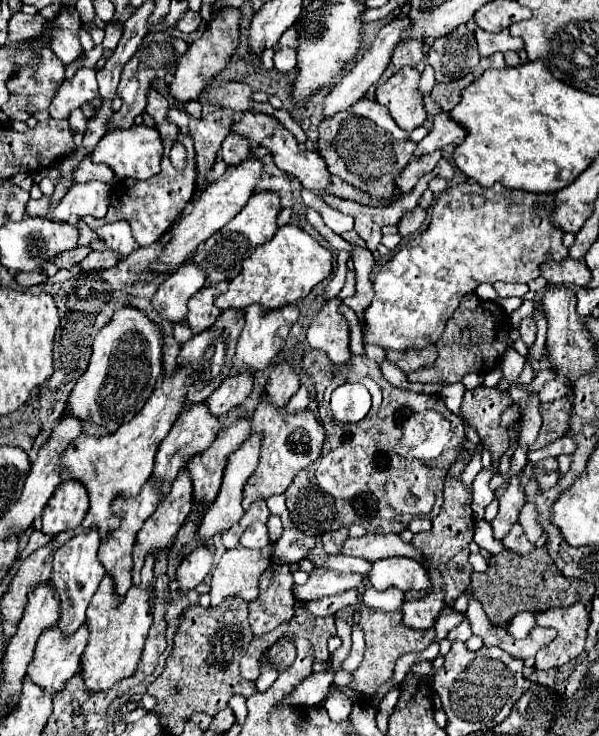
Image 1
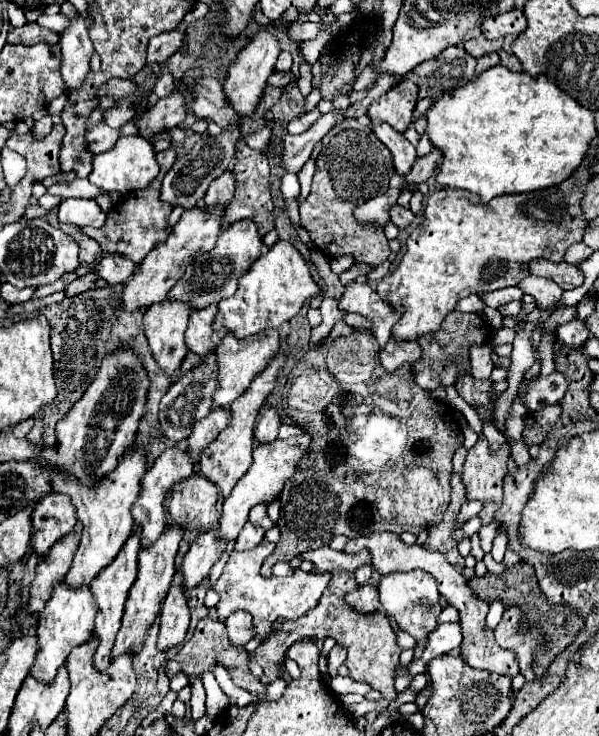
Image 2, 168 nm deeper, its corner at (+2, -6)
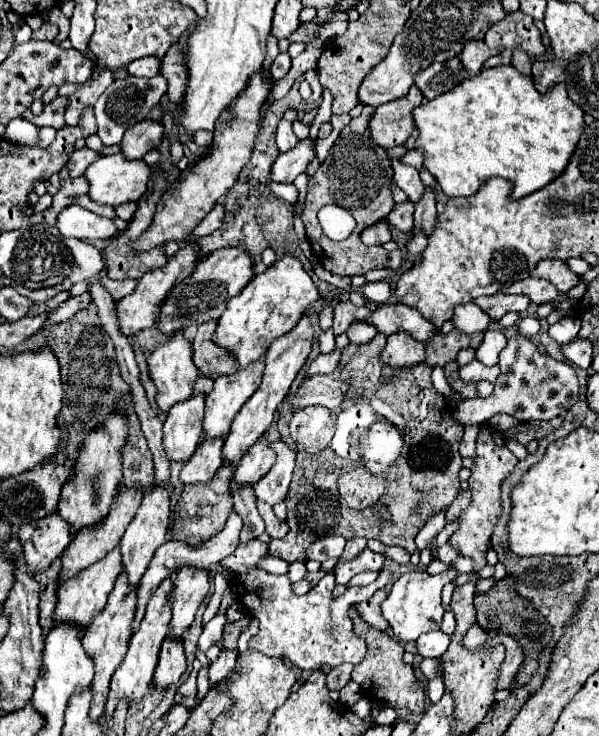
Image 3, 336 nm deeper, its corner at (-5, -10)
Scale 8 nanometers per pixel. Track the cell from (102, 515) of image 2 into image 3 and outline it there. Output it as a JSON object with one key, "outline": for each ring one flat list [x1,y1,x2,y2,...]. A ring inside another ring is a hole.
{"outline":[[115,547,99,563,93,563,91,567,85,567,73,579,65,579,57,589,57,599,59,601,57,601,57,607,55,607,55,613,53,613,53,621,55,623,61,623,61,621,77,623,85,631,91,617,105,607,107,597,113,589,115,577,121,571,123,571,123,561,121,561,121,555,119,555,119,547]]}

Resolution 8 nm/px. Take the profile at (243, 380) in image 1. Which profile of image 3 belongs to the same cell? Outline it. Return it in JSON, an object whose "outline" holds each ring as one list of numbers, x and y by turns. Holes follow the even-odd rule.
{"outline":[[203,439,201,445,195,449,195,455,183,465,181,481,183,483,209,481,215,475,215,471,223,465,221,449,223,449,223,439]]}

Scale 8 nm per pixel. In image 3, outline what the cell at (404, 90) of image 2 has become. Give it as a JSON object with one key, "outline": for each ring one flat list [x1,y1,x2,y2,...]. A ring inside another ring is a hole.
{"outline":[[413,85,405,97,379,105,369,121,371,139,381,147,403,145,415,129,411,111,423,101,421,91]]}

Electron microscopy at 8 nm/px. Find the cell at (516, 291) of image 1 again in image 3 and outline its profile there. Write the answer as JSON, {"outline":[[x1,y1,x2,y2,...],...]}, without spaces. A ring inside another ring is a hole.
{"outline":[[495,293,495,295,487,295,487,297,479,297,475,299,475,303,493,319,499,321,505,313,509,311,517,311,523,313,529,307,529,299,525,295,503,295,503,293]]}

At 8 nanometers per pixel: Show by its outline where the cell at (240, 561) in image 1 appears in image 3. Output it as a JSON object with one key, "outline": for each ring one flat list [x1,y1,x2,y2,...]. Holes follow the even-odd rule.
{"outline":[[253,539,249,543,241,543,227,559,221,561,221,565,231,571,231,587,237,593,237,599,249,615,259,621,259,633,249,639,249,647,269,657,285,657,299,669,319,669,323,665,337,667,345,661,357,665,365,655,365,641,353,635,348,611,370,598,375,591,384,589,389,583,391,571,383,568,373,583,365,587,350,587,337,598,331,597,335,575,327,573,307,595,295,595,287,575,273,575,259,567,259,561,265,559,267,553,267,543]]}

